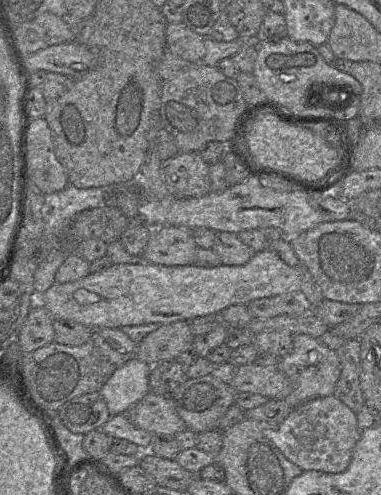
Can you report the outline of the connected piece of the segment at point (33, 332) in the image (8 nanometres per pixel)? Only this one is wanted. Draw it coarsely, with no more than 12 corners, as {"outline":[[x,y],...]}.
{"outline":[[40,303],[19,333],[23,353],[54,341],[54,318]]}

